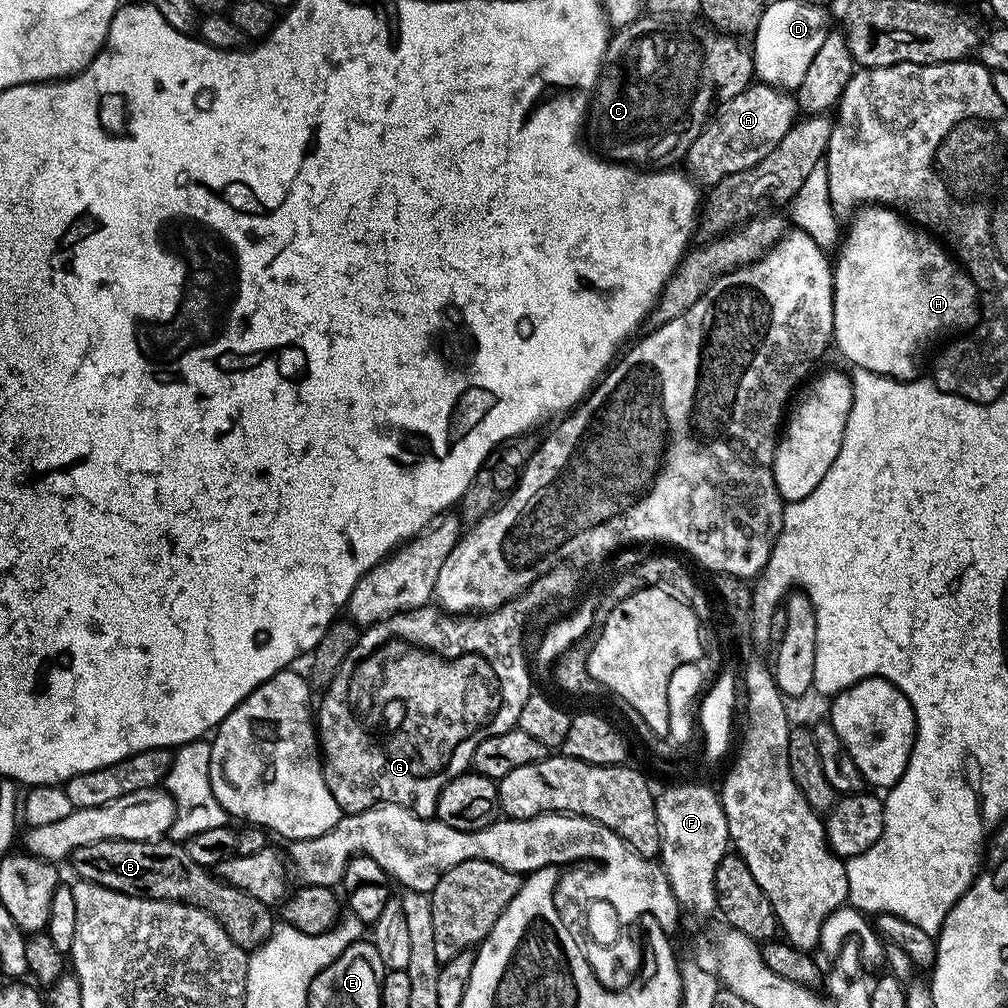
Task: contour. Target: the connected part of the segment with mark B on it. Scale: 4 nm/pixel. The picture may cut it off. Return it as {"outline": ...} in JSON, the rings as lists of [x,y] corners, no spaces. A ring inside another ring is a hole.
{"outline":[[[171,838],[159,840],[103,840],[90,846],[78,846],[70,857],[72,872],[81,881],[97,884],[110,890],[118,890],[122,894],[141,896],[147,900],[169,900],[179,904],[189,904],[210,913],[230,934],[230,938],[238,947],[251,950],[262,946],[266,938],[270,938],[274,927],[274,912],[271,907],[263,904],[258,898],[248,894],[244,889],[238,889],[216,876],[215,871],[198,866],[190,854],[186,854],[183,843]]]}

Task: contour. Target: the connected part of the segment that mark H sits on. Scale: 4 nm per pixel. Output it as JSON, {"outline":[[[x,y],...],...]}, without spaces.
{"outline":[[[864,206],[859,209],[851,217],[852,225],[847,226],[846,231],[842,236],[842,243],[839,245],[838,253],[840,252],[840,257],[835,257],[834,260],[834,275],[832,278],[832,297],[834,298],[834,326],[832,327],[832,335],[834,337],[834,348],[837,348],[838,351],[841,352],[842,355],[845,356],[846,359],[849,360],[849,365],[855,366],[857,368],[865,368],[866,370],[870,370],[874,374],[882,374],[883,376],[889,376],[890,378],[894,378],[895,380],[914,380],[917,379],[921,375],[920,372],[920,355],[923,354],[924,351],[927,350],[928,347],[931,346],[935,340],[940,340],[943,336],[952,336],[955,332],[964,332],[973,327],[977,323],[978,320],[978,289],[974,281],[972,281],[971,276],[968,275],[967,272],[964,271],[963,267],[953,257],[950,255],[949,249],[945,247],[943,243],[935,235],[929,234],[925,229],[909,222],[901,213],[891,209],[885,208],[883,206]]]}

